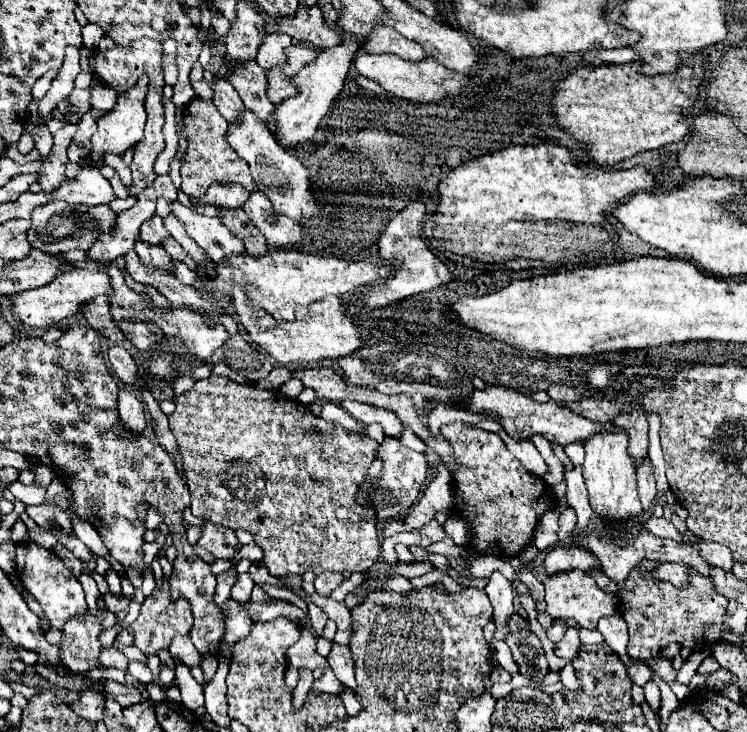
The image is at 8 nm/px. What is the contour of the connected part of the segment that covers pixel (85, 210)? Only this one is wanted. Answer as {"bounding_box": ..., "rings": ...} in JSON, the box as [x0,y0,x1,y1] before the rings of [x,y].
{"bounding_box":[26,202,116,254],"rings":[[[64,202],[48,204],[44,208],[36,208],[34,218],[30,220],[32,226],[26,234],[26,240],[40,252],[48,254],[58,254],[66,250],[88,250],[100,232],[108,232],[112,228],[112,220],[116,220],[116,214],[108,206],[72,206]]]}

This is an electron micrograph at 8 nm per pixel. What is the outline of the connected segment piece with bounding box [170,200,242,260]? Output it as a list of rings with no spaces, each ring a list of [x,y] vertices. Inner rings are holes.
[[[178,200],[170,204],[172,214],[184,224],[188,236],[212,258],[222,260],[232,252],[242,252],[242,242],[230,234],[220,218],[208,218],[198,214],[196,210],[180,204]]]

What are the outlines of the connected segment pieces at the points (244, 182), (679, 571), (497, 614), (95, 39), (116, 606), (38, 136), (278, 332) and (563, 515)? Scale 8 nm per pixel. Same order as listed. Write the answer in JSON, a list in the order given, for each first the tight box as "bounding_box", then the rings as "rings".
[{"bounding_box":[180,98,256,198],"rings":[[[194,98],[186,108],[184,108],[184,126],[188,130],[190,142],[188,142],[188,152],[186,152],[186,164],[182,164],[180,174],[182,174],[182,190],[192,196],[200,198],[204,192],[216,182],[216,184],[240,184],[248,192],[256,192],[256,182],[250,176],[248,164],[234,152],[234,148],[226,142],[226,128],[228,122],[216,112],[216,106],[212,100],[206,98]]]},{"bounding_box":[654,564,690,586],"rings":[[[660,564],[660,568],[656,568],[654,576],[658,580],[668,580],[672,582],[674,586],[684,586],[686,584],[686,578],[688,578],[688,570],[690,568],[684,568],[684,564]]]},{"bounding_box":[484,574,514,640],"rings":[[[492,574],[484,592],[488,594],[494,606],[494,624],[496,624],[494,638],[504,640],[508,636],[508,620],[514,614],[514,606],[512,606],[514,590],[510,586],[510,580],[506,580],[502,574]]]},{"bounding_box":[82,24,104,48],"rings":[[[88,24],[82,28],[82,40],[84,40],[86,48],[96,48],[102,36],[104,36],[104,32],[94,24]]]},{"bounding_box":[104,592,128,624],"rings":[[[112,592],[110,594],[106,594],[104,596],[104,602],[106,602],[106,610],[110,610],[110,612],[114,612],[116,614],[116,618],[118,618],[118,624],[122,624],[122,620],[126,618],[126,614],[128,614],[128,598],[116,598]]]},{"bounding_box":[32,126,52,156],"rings":[[[46,126],[34,128],[32,138],[34,138],[34,146],[40,150],[40,154],[48,156],[48,152],[52,150],[52,134],[48,132],[48,128]]]},{"bounding_box":[232,290,360,366],"rings":[[[234,290],[232,304],[238,316],[238,324],[242,324],[250,340],[282,366],[304,366],[304,362],[312,366],[326,358],[344,358],[360,348],[358,328],[354,326],[352,318],[344,314],[346,306],[340,304],[338,296],[326,296],[324,300],[318,300],[310,306],[300,306],[296,310],[294,322],[276,322],[266,312],[256,312],[256,308],[248,308],[244,292]]]},{"bounding_box":[558,508,576,546],"rings":[[[566,508],[560,512],[560,532],[558,532],[558,538],[560,542],[568,544],[568,546],[576,546],[576,542],[570,540],[570,534],[574,530],[574,524],[576,524],[576,512],[572,508]]]}]

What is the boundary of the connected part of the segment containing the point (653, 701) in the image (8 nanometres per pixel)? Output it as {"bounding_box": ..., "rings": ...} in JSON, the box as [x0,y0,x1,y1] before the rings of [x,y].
{"bounding_box":[644,682,660,714],"rings":[[[648,682],[648,684],[644,686],[644,692],[646,692],[646,702],[648,702],[650,708],[658,714],[658,712],[660,712],[660,690],[658,690],[658,686],[656,686],[654,682]]]}

